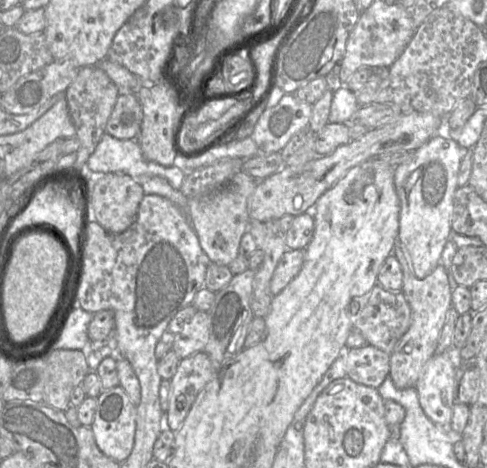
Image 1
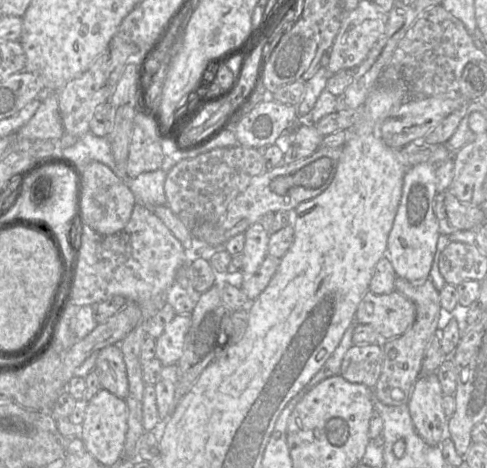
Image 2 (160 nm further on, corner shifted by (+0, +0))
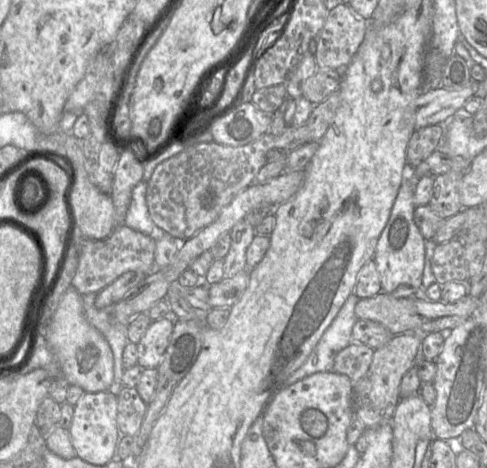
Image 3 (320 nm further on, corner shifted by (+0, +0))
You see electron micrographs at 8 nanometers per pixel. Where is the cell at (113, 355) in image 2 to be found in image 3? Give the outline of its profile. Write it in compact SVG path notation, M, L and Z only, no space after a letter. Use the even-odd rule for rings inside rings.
M72 282L71 287L68 288L67 291L61 297L60 302L51 318L51 321L47 328L46 341L59 362L62 377L64 377L70 385L77 385L81 387L85 392L107 391L111 388L114 380L114 357L112 350L106 338L88 322L83 310L82 295L75 288L72 287Z

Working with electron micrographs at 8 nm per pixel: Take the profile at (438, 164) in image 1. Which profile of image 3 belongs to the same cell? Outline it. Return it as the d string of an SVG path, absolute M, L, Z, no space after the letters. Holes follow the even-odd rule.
M406 165L402 183L391 209L389 220L376 245L374 261L380 275L381 292L395 297L411 297L422 285L425 262L425 239L414 222L415 168Z

